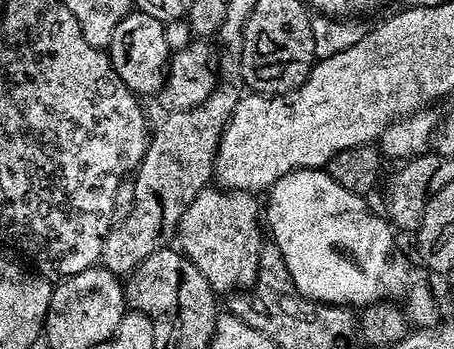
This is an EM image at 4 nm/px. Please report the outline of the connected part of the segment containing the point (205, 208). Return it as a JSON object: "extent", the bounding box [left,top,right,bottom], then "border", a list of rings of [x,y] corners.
{"extent":[176,189,264,292],"border":[[[202,189],[188,204],[176,227],[177,249],[185,254],[188,261],[196,264],[196,268],[200,268],[200,276],[204,276],[216,292],[242,292],[253,287],[260,278],[258,265],[262,262],[262,230],[264,234],[260,202],[258,206],[254,199],[257,197],[243,190]]]}

